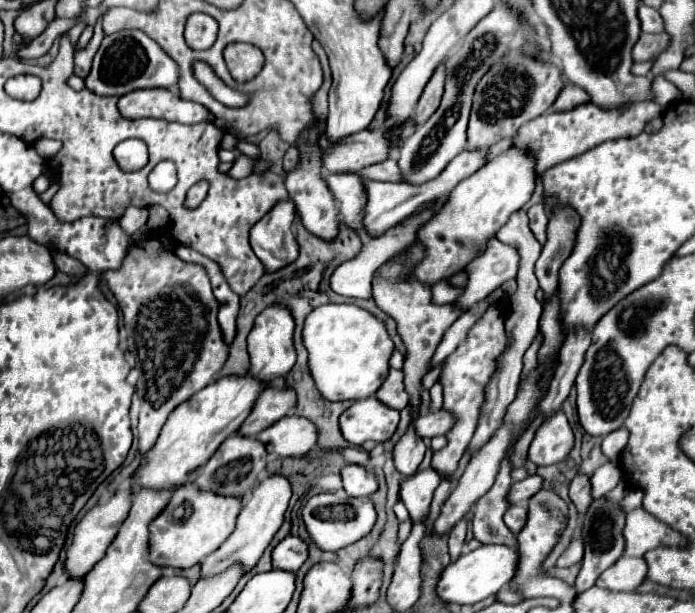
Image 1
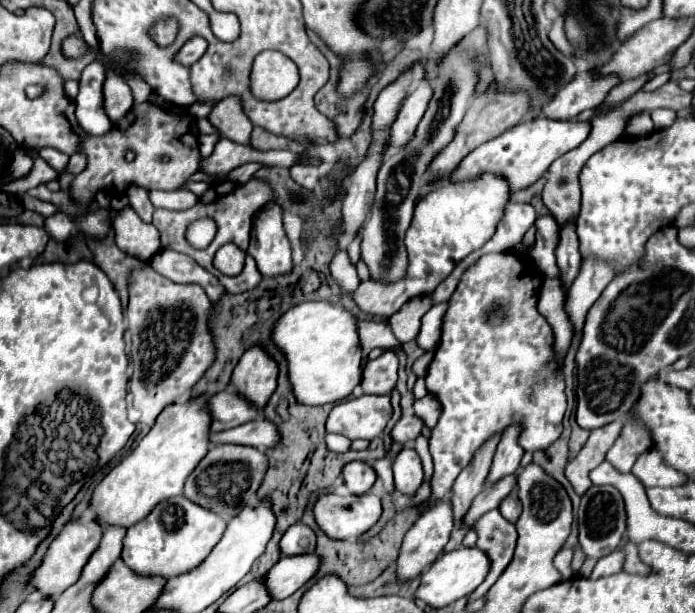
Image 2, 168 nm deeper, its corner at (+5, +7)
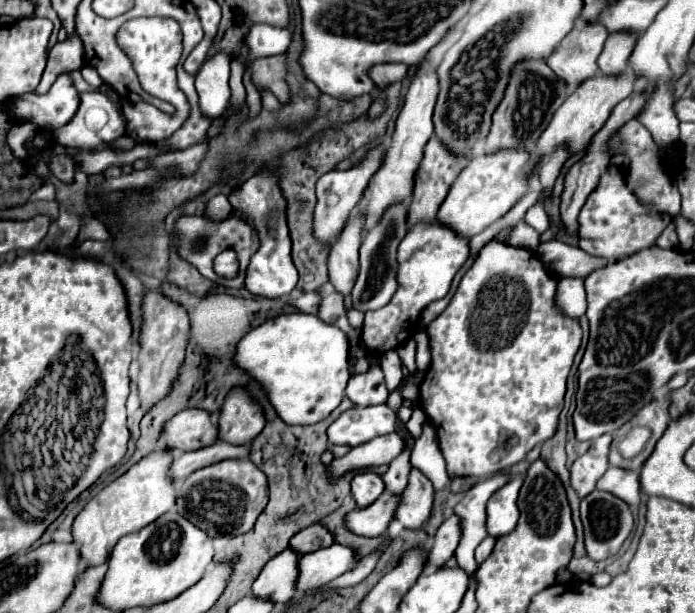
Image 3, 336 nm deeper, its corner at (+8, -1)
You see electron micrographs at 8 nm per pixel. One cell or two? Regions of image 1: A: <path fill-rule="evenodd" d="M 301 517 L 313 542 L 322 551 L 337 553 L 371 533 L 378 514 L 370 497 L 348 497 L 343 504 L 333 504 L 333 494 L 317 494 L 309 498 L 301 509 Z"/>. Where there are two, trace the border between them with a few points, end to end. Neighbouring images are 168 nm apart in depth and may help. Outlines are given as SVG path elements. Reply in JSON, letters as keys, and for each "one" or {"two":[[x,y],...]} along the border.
{"A":"one"}

